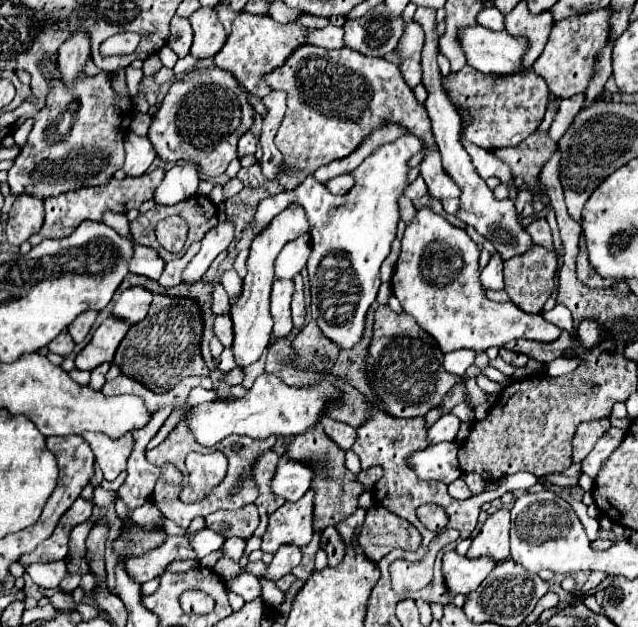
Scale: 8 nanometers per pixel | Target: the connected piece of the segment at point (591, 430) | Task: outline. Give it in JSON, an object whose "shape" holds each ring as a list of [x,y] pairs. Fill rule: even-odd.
{"shape":[[[592,420],[578,426],[576,436],[572,440],[572,462],[582,462],[582,458],[594,448],[594,444],[604,436],[610,428],[610,420]]]}

